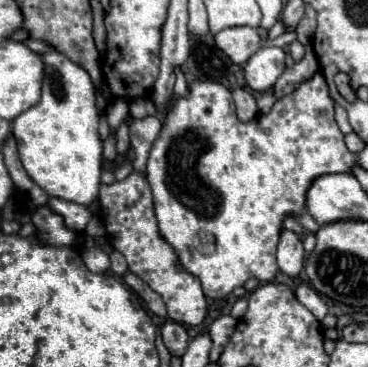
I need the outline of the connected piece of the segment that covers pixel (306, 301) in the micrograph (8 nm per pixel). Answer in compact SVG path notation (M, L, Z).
M301 283L295 289L295 297L299 303L303 303L319 321L327 315L327 305L323 303L323 299L315 293L315 289L309 283Z

